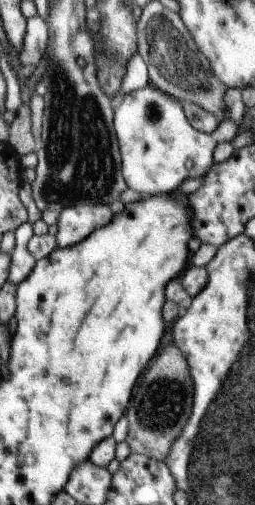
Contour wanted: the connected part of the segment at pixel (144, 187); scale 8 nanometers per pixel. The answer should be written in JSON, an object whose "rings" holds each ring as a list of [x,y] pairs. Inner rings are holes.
{"rings":[[[152,85],[131,91],[119,99],[112,111],[112,129],[120,152],[120,171],[127,188],[143,196],[169,195],[183,181],[201,177],[213,164],[212,153],[219,142],[233,139],[235,128],[229,123],[217,125],[211,133],[193,129],[184,117],[180,102]]]}

